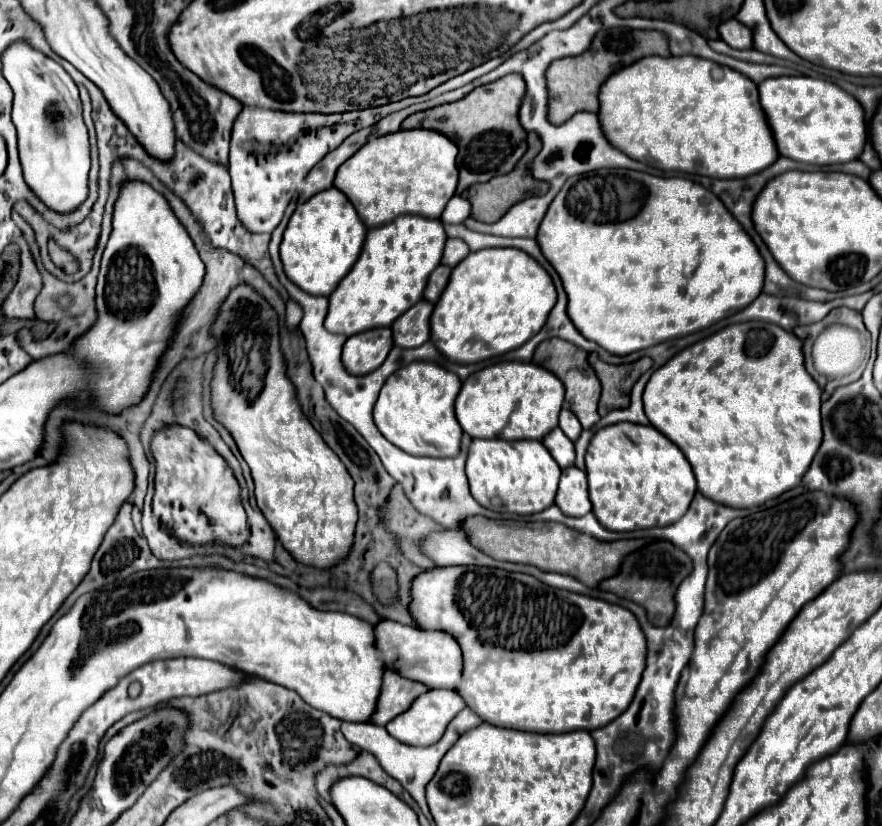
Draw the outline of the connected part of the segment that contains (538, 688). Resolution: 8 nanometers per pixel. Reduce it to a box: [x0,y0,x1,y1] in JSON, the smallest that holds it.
[410,566,646,734]

